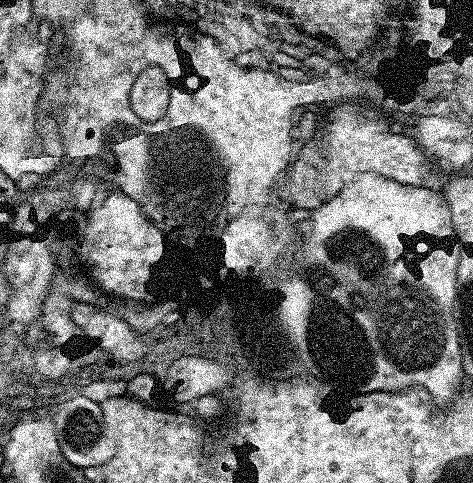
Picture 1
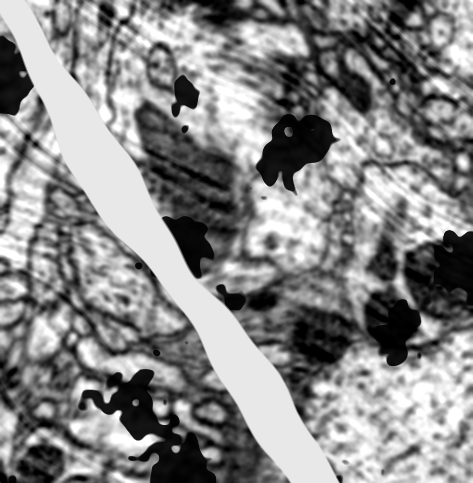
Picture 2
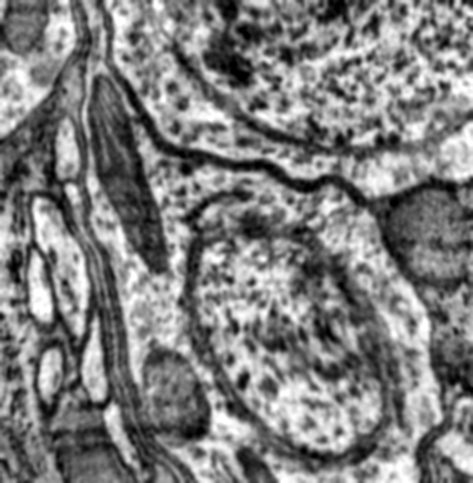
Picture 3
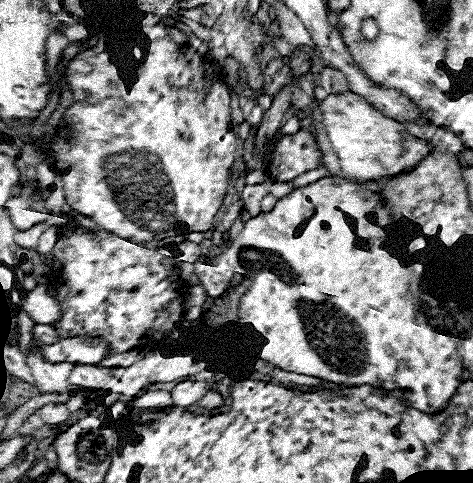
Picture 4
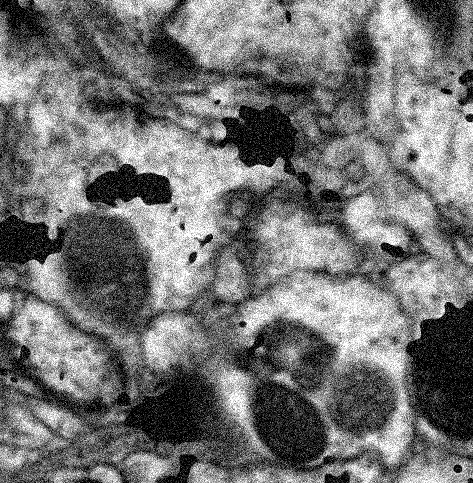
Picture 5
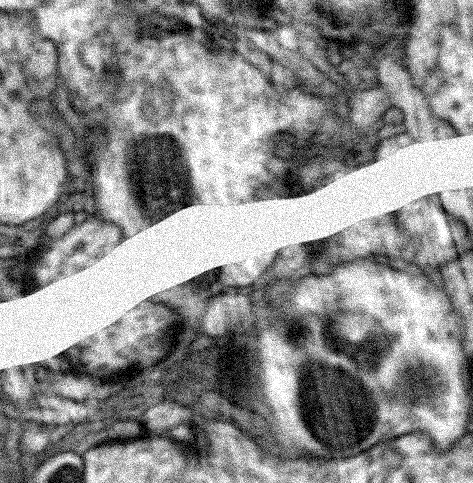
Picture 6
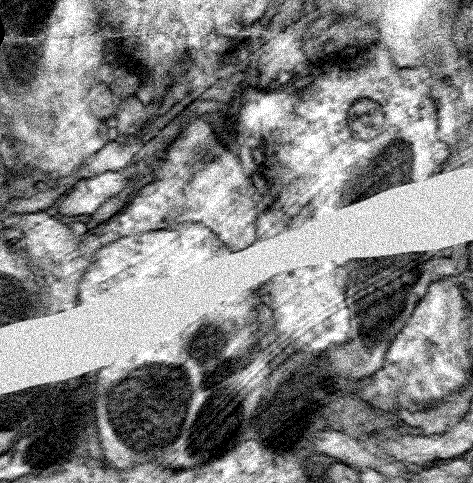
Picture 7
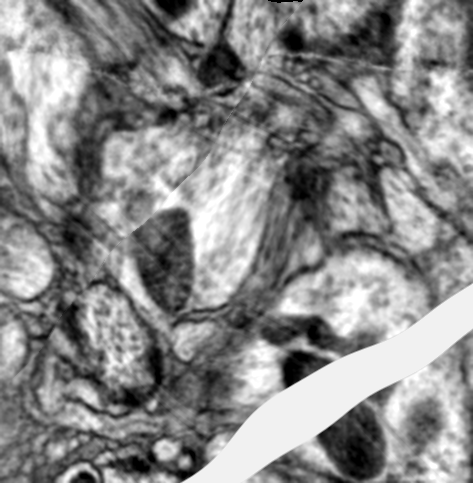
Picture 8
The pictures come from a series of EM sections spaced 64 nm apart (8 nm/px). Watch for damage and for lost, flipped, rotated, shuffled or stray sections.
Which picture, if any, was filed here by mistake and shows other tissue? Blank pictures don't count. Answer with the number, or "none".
3

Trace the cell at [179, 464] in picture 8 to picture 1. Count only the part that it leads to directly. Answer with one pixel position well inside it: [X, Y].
[208, 407]

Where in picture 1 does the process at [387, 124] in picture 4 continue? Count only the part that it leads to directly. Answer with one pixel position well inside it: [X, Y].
[447, 136]

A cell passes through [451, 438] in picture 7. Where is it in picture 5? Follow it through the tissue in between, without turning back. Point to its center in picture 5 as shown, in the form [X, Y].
[61, 417]

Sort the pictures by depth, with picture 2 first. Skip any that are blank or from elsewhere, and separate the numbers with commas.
2, 7, 1, 5, 6, 8, 4

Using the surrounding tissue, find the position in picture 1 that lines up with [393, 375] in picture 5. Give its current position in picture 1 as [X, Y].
[441, 308]

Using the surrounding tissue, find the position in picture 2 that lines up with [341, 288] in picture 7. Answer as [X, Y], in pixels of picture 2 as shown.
[257, 202]

